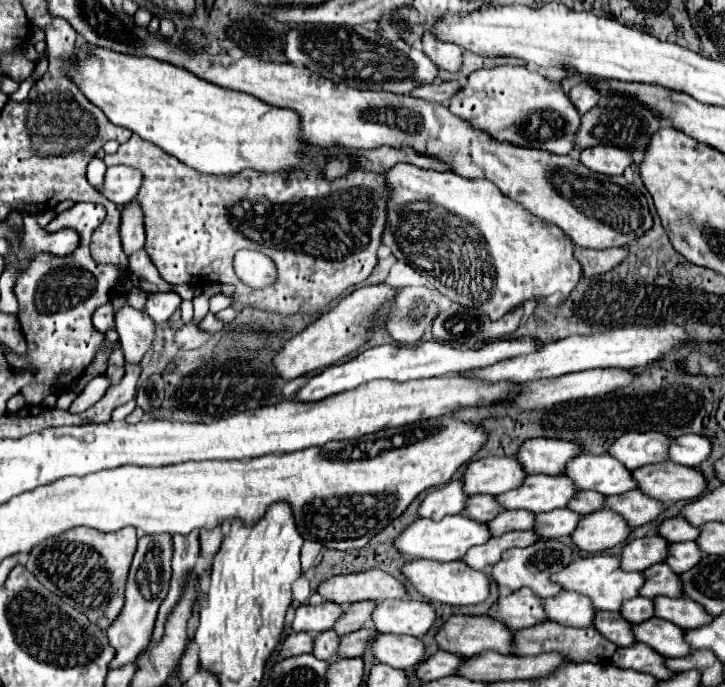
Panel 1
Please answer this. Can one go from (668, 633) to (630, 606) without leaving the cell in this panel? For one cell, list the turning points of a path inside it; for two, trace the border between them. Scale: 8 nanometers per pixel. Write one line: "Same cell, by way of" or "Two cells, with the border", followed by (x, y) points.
Two cells, with the border (633, 625), (641, 624), (641, 622), (646, 622), (647, 620), (654, 618), (656, 615)

